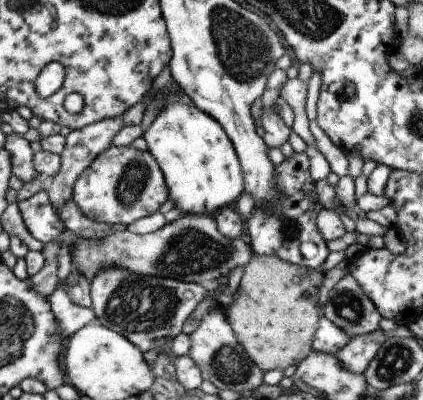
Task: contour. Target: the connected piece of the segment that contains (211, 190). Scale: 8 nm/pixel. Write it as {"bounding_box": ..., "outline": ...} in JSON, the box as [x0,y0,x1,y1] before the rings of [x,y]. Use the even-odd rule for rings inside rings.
{"bounding_box":[145,102,247,217],"outline":[[[184,102],[170,104],[155,118],[145,134],[150,151],[159,159],[167,175],[171,200],[183,215],[197,214],[216,217],[227,206],[235,206],[244,191],[247,178],[239,151],[228,131],[198,105]]]}

